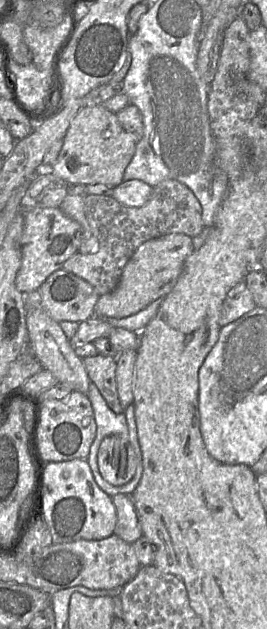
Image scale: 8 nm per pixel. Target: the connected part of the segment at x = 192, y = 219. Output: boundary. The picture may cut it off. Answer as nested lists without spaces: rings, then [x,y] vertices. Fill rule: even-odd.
[[[176,180],[160,182],[142,207],[125,206],[111,195],[91,194],[85,197],[84,211],[91,232],[98,241],[98,249],[90,254],[76,252],[65,261],[63,268],[90,283],[99,296],[117,287],[124,267],[142,243],[173,233],[194,238],[206,230],[198,199],[187,186]]]

